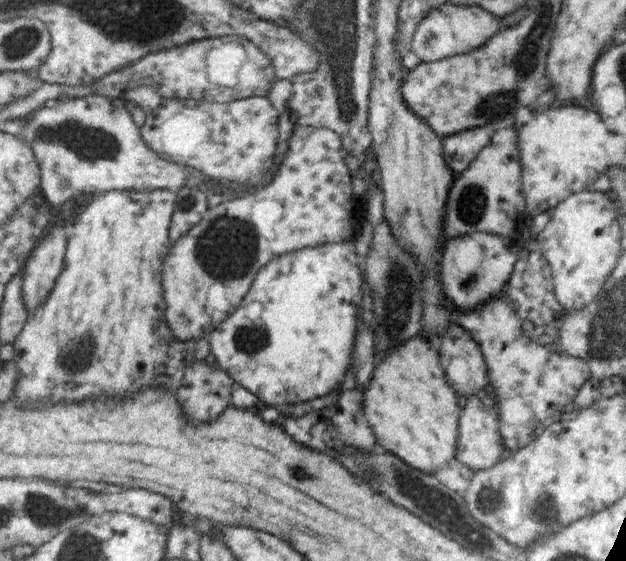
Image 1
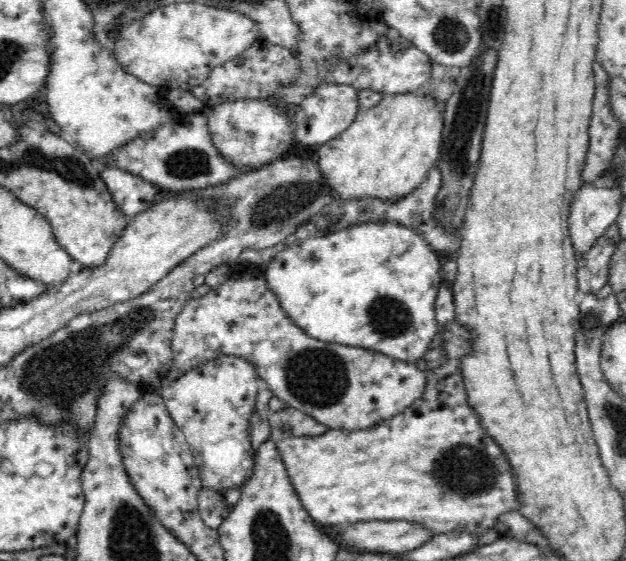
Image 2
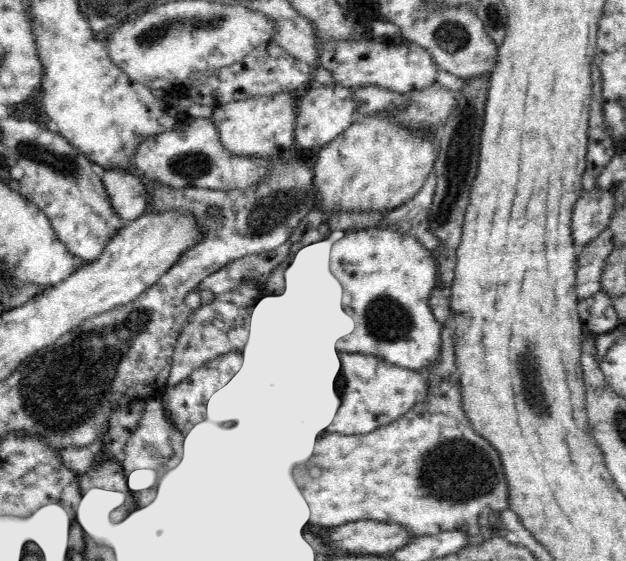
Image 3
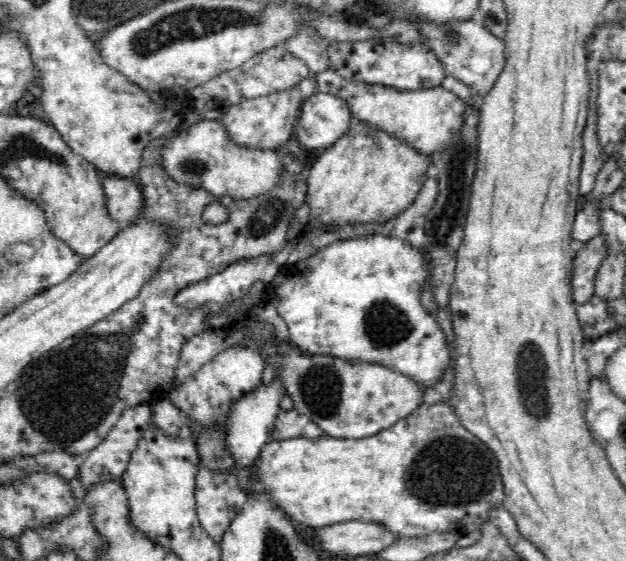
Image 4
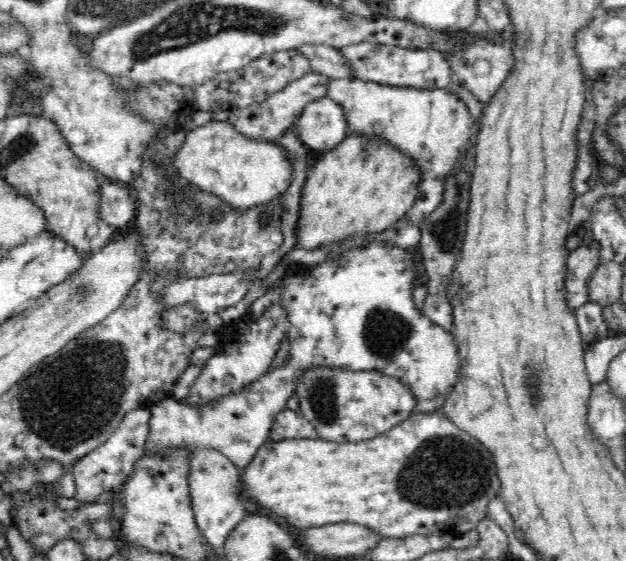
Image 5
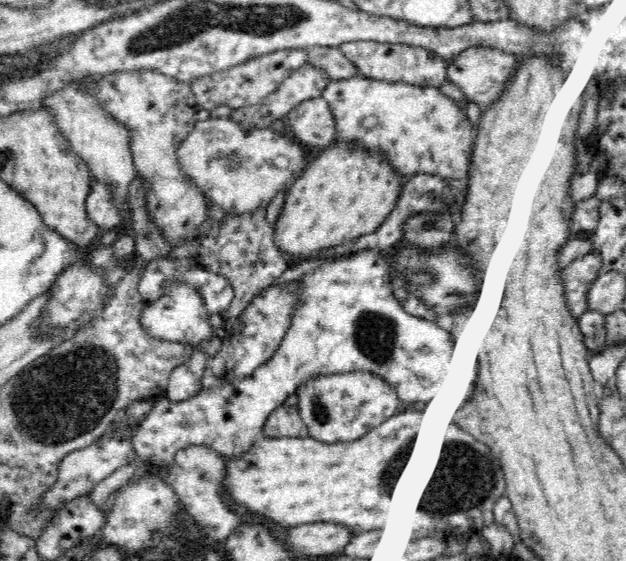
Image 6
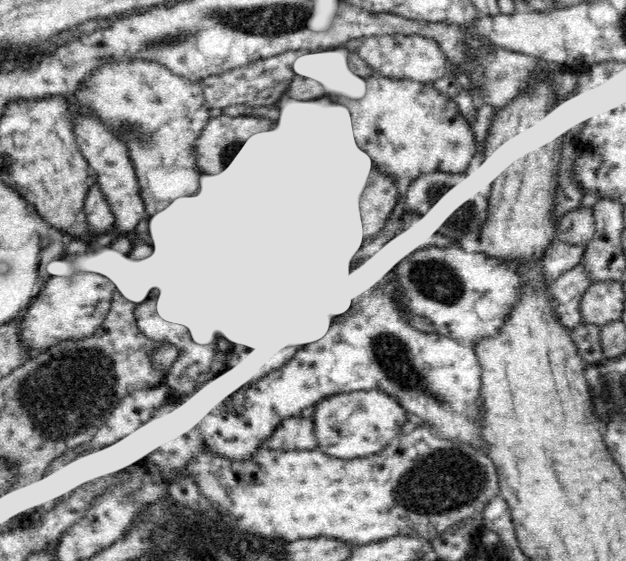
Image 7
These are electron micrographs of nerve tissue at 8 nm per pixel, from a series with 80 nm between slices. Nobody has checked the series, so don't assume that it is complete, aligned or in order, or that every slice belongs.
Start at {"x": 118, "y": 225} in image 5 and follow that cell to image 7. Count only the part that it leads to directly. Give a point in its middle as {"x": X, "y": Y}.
{"x": 100, "y": 218}

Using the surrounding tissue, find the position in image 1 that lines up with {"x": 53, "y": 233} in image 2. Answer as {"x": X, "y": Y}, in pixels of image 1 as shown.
{"x": 455, "y": 58}

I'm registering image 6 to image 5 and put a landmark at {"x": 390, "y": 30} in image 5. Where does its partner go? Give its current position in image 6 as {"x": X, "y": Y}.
{"x": 381, "y": 26}

